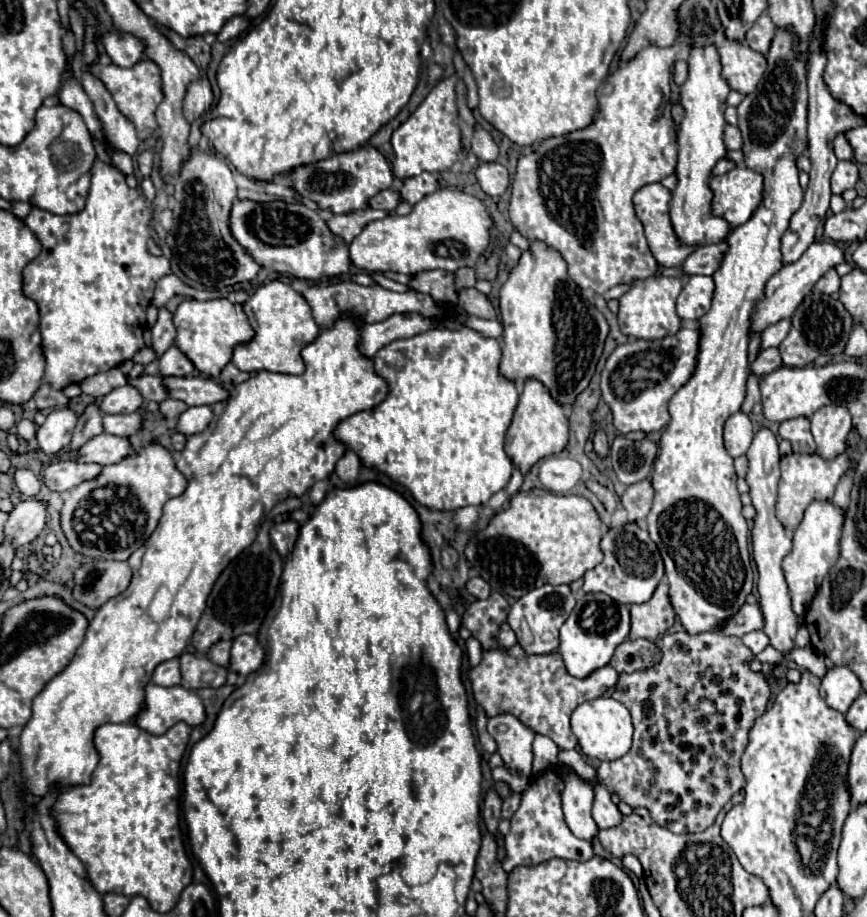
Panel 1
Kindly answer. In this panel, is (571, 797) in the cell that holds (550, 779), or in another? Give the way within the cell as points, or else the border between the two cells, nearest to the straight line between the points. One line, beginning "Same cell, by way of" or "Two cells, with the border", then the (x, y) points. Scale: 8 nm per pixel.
Two cells, with the border (562, 766), (565, 782), (565, 788), (562, 792), (562, 810), (565, 816), (565, 823), (574, 836), (591, 842)

